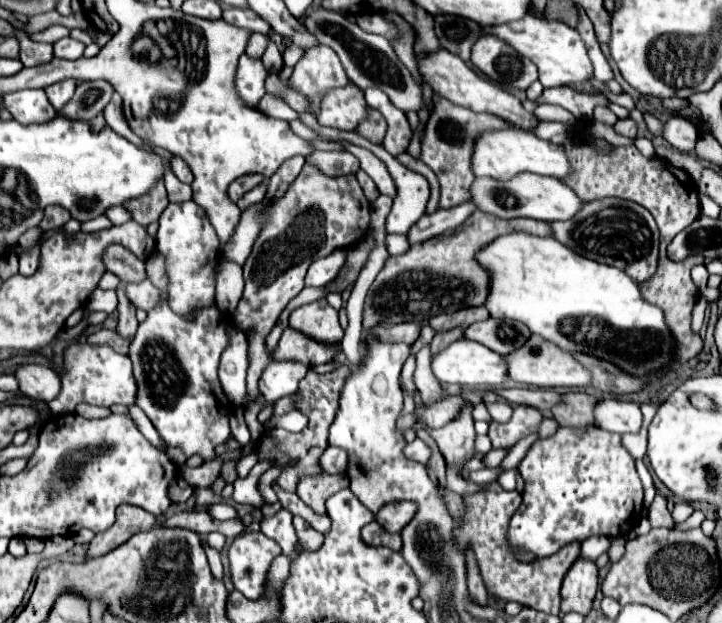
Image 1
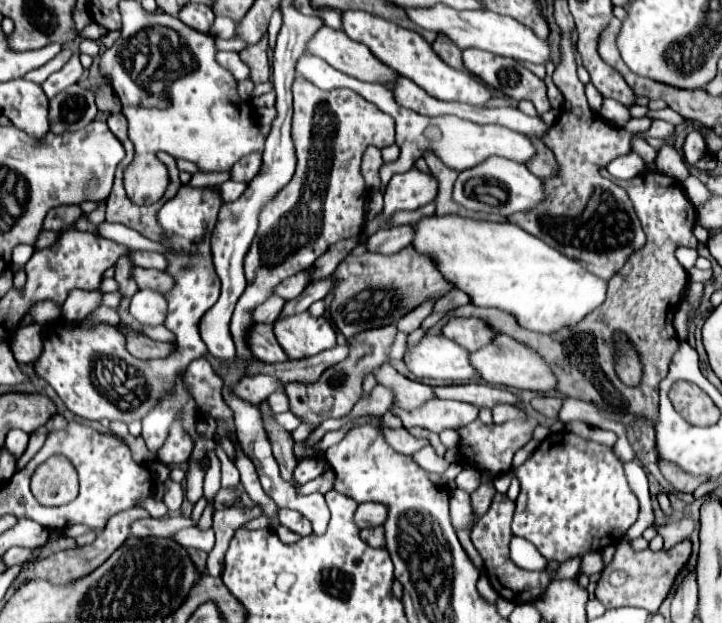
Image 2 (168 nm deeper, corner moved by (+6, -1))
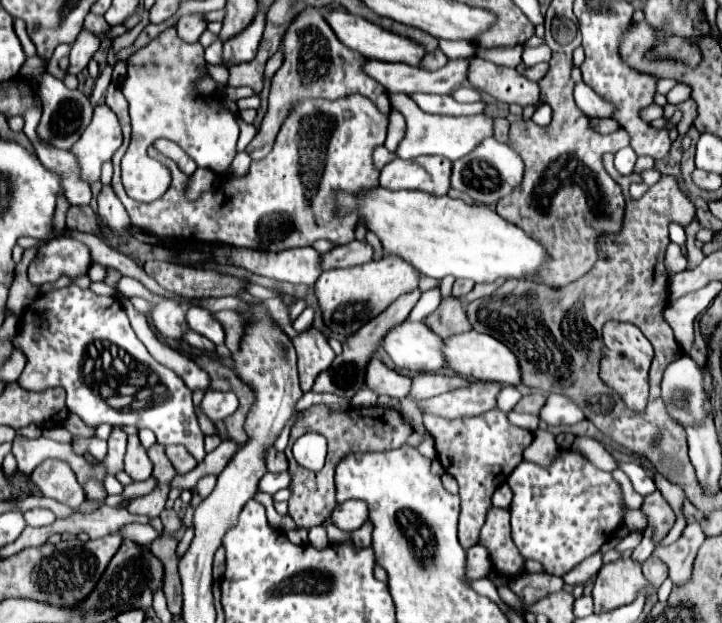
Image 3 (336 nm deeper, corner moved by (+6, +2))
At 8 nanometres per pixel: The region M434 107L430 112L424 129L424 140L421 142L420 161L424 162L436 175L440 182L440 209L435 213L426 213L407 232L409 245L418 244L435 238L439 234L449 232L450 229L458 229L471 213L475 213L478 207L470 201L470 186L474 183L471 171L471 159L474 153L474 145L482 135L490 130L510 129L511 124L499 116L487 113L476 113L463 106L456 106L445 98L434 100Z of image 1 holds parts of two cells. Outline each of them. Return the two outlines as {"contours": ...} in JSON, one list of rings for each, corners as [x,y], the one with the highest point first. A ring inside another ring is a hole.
{"contours":[[[[445,98],[435,99],[433,103],[434,107],[424,129],[424,140],[420,145],[420,161],[439,179],[440,209],[450,209],[470,202],[470,186],[476,177],[471,171],[471,159],[478,137],[490,130],[510,129],[511,124],[494,114],[476,113],[463,106],[453,105]]],[[[470,201],[452,206],[450,209],[438,209],[435,213],[426,213],[411,226],[410,232],[407,232],[409,245],[425,242],[439,234],[449,232],[450,229],[458,229],[471,213],[475,213],[475,210],[478,210],[478,207]]]]}

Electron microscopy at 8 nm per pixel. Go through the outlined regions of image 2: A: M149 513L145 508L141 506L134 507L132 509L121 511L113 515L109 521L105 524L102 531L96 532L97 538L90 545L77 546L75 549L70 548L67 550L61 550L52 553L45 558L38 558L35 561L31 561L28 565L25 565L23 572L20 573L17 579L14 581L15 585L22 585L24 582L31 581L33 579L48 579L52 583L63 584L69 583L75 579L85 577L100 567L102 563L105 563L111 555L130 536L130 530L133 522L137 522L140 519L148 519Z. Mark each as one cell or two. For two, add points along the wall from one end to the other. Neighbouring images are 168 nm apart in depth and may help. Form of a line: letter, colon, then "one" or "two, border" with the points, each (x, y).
A: one

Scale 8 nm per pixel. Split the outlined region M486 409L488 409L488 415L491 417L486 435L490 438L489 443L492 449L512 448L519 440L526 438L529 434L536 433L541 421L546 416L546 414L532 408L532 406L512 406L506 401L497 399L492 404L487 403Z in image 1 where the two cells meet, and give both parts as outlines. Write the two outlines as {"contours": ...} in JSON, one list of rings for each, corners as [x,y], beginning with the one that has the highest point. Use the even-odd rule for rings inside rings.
{"contours":[[[[496,399],[492,404],[487,403],[486,409],[488,409],[488,415],[490,415],[492,421],[505,423],[511,418],[514,406],[506,401]]],[[[514,406],[511,418],[505,423],[489,421],[487,436],[492,449],[509,449],[519,440],[534,434],[546,414],[532,406]]]]}

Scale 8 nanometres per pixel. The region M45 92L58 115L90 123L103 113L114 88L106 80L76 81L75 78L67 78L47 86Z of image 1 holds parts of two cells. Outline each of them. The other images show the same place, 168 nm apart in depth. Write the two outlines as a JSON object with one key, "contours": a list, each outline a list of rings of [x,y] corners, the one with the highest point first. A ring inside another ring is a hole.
{"contours":[[[[67,78],[59,82],[54,82],[54,84],[45,88],[46,96],[55,108],[55,111],[59,112],[63,106],[67,105],[67,102],[70,102],[77,84],[78,81],[75,78]]],[[[106,80],[78,81],[73,97],[58,115],[90,123],[98,114],[103,113],[112,94],[114,88]]]]}

